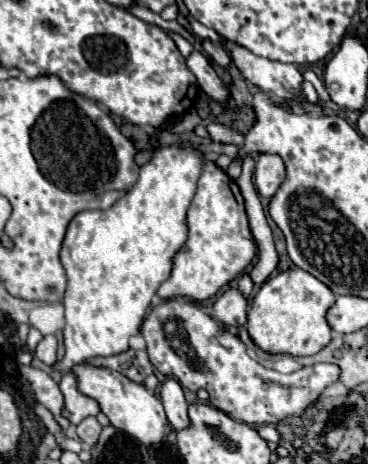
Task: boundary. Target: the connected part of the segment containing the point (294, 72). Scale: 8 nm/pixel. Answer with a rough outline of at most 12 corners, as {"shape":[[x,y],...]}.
{"shape":[[228,40],[222,44],[248,84],[288,100],[302,74],[294,64],[260,58]]}

